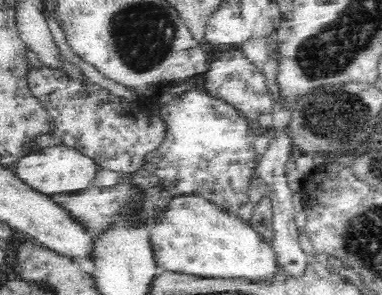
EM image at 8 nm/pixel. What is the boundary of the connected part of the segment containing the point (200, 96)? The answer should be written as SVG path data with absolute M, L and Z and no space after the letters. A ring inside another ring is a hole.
M200 88L180 93L164 107L160 107L159 115L168 126L167 137L158 149L144 158L144 172L156 175L164 192L170 196L201 195L227 213L236 215L240 207L249 202L248 189L250 189L254 175L258 171L258 155L254 149L259 131L257 125L241 115L230 103L213 97Z

